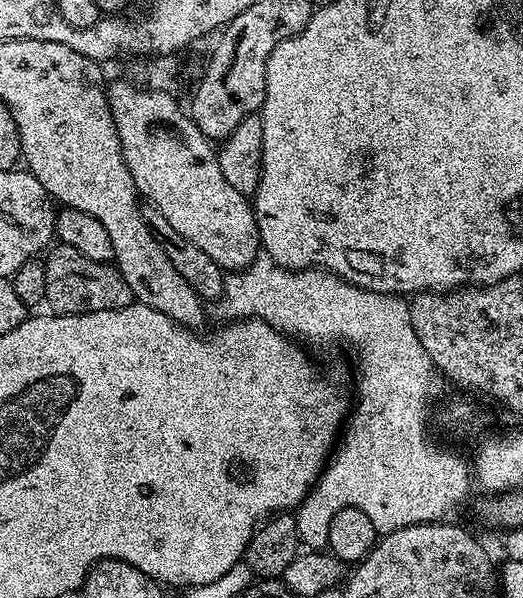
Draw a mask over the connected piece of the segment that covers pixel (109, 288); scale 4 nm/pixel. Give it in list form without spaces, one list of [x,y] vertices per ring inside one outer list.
[[[59,243],[46,252],[45,262],[45,303],[57,315],[84,315],[97,313],[105,309],[121,309],[128,307],[133,296],[125,277],[121,277],[114,262],[102,263],[85,257],[85,253],[77,253],[69,245]]]

